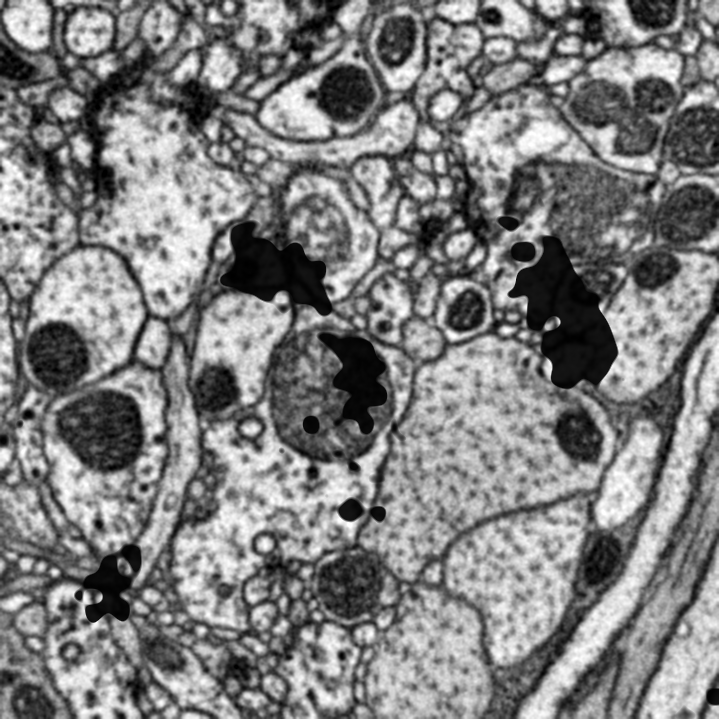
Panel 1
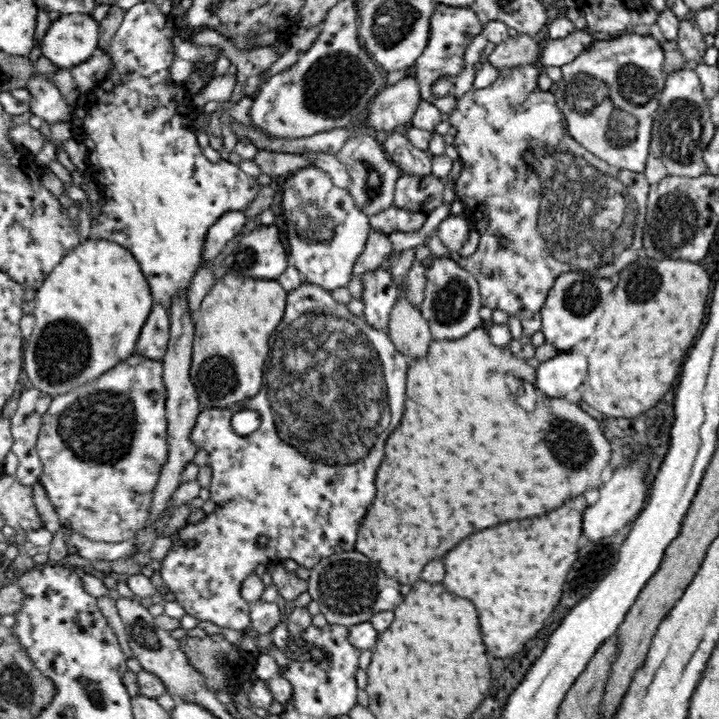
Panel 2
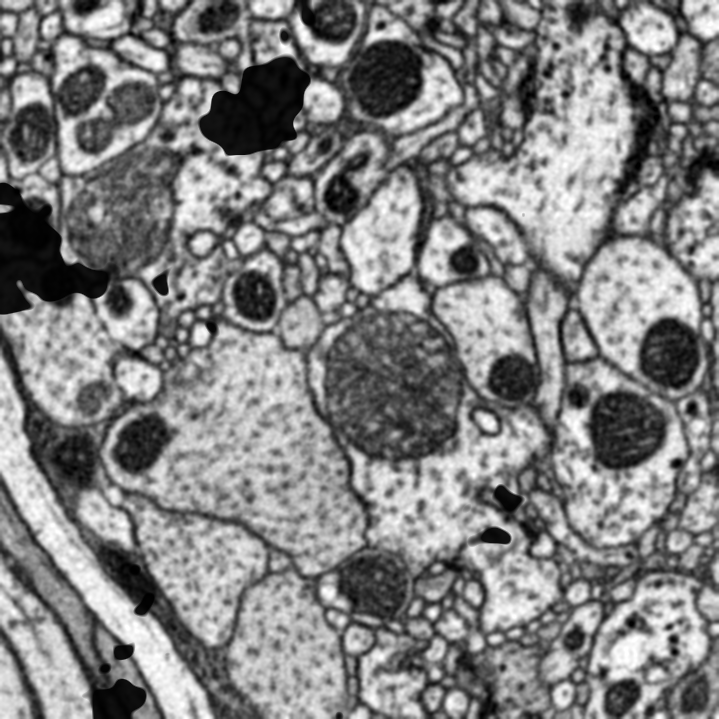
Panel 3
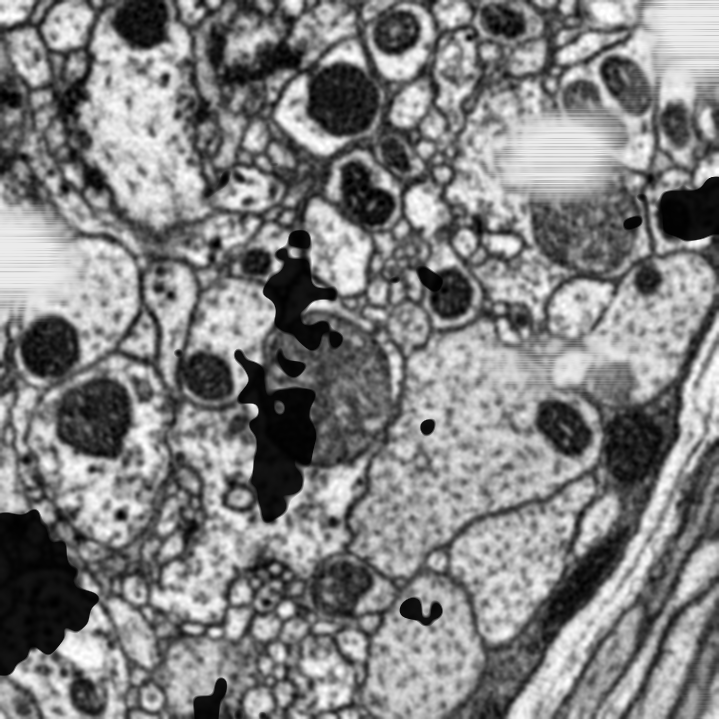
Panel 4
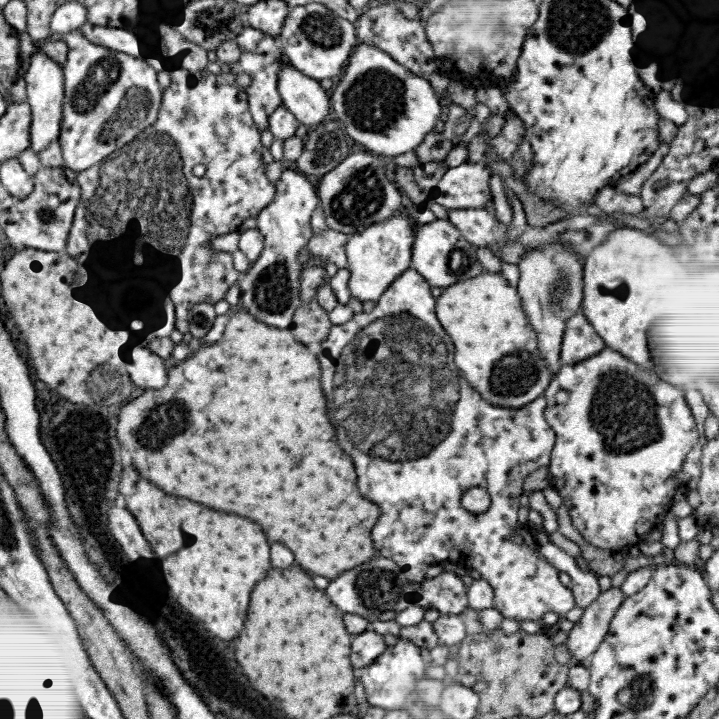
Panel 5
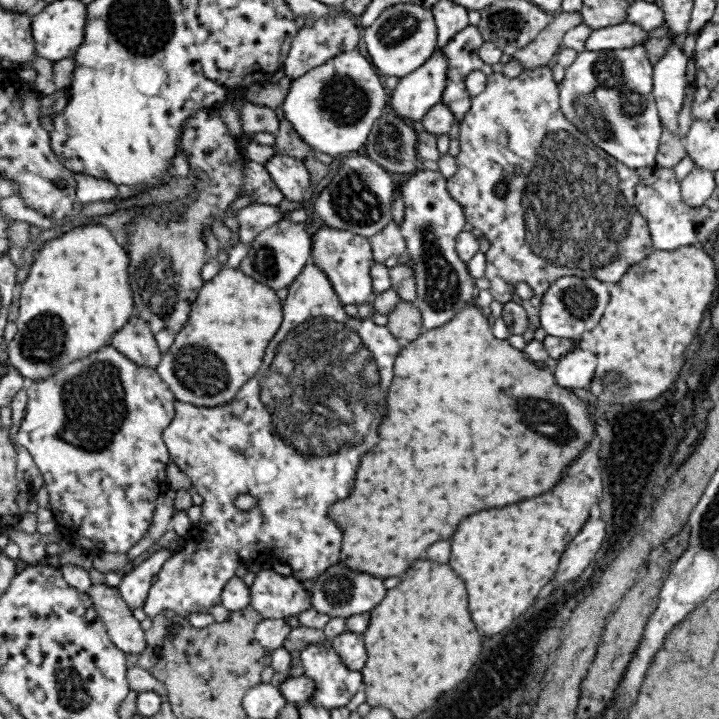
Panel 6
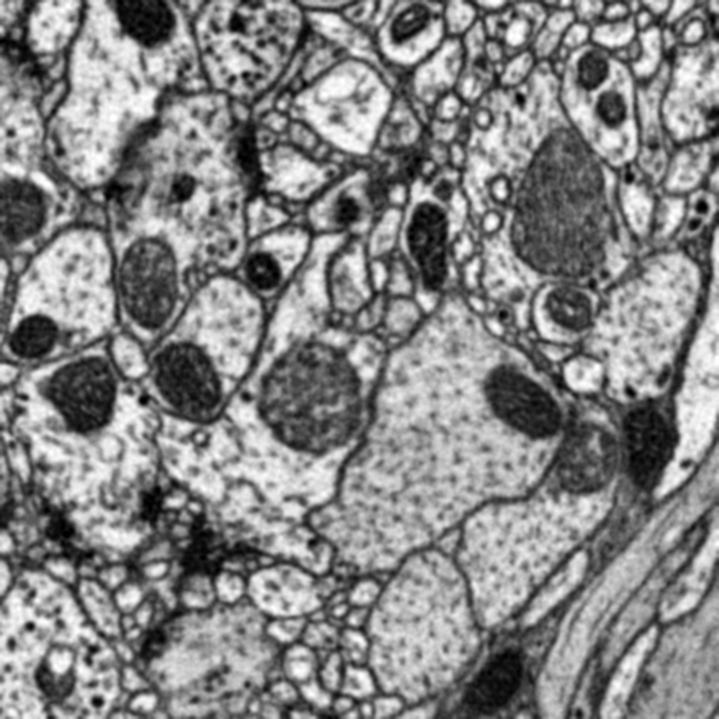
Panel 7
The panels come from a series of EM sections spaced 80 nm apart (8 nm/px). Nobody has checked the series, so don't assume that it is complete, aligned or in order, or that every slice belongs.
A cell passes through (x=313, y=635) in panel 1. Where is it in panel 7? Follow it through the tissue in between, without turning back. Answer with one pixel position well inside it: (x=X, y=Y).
(x=360, y=683)

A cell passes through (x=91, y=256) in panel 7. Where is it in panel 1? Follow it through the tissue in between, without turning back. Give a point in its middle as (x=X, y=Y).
(x=84, y=323)

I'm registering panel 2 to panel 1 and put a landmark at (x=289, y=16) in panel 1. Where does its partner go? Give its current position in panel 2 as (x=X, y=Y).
(x=272, y=14)

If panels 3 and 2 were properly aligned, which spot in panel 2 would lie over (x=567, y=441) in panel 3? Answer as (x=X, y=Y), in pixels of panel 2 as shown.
(x=157, y=439)

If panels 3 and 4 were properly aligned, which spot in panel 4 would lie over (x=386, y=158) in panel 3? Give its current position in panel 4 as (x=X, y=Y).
(x=335, y=172)

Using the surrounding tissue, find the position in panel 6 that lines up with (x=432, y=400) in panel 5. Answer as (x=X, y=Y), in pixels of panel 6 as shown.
(x=286, y=400)

